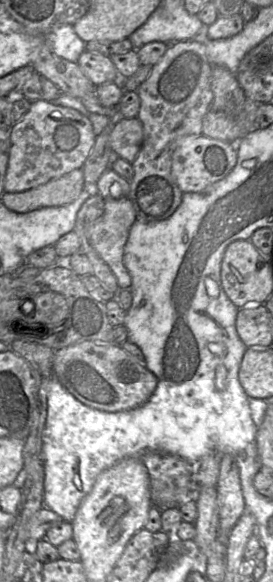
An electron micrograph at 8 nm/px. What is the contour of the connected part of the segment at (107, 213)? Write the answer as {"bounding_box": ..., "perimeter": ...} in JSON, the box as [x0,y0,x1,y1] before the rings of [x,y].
{"bounding_box":[88,198,136,289],"perimeter":[[[129,198],[106,199],[102,216],[88,227],[88,240],[115,275],[119,289],[130,289],[132,283],[123,255],[129,230],[136,220]]]}

